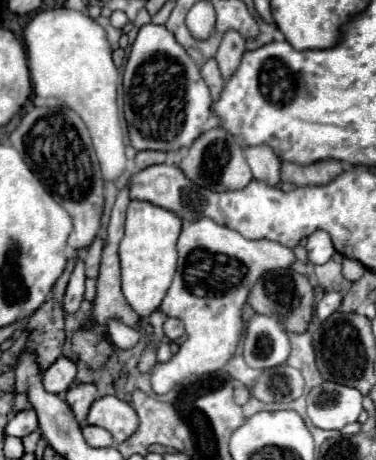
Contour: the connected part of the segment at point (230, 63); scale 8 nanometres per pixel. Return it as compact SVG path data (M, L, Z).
M228 31L214 57L224 79L230 79L236 73L244 53L246 53L246 41L242 39L242 35L238 35L236 31Z

